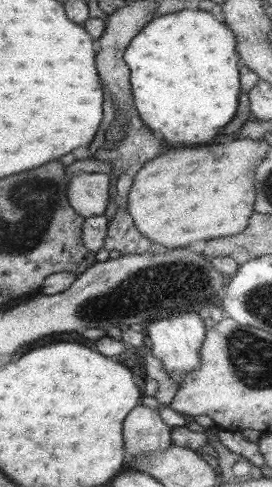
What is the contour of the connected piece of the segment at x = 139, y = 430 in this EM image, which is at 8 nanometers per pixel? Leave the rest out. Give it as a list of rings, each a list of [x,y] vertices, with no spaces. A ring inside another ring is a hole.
[[[139,405],[133,408],[122,424],[125,459],[144,459],[155,451],[170,447],[169,426],[161,422],[156,410]]]

